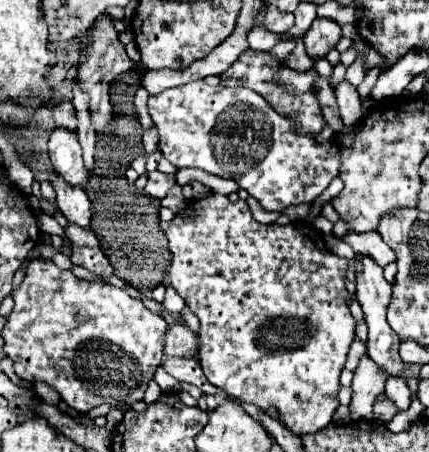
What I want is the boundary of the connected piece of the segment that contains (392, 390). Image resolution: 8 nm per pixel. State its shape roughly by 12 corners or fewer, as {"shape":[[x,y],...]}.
{"shape":[[403,378],[385,382],[385,396],[399,412],[411,404],[411,390]]}

